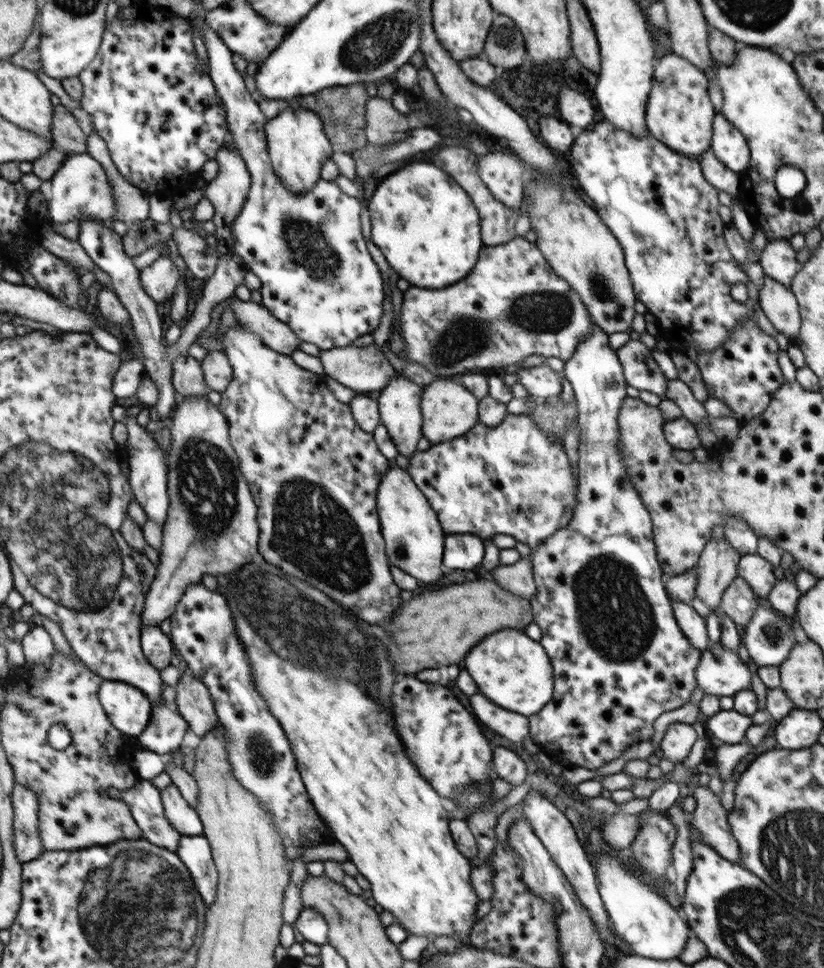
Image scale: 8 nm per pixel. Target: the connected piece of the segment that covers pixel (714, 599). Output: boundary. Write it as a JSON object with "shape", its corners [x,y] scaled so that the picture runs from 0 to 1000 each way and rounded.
{"shape":[[[880,557],[858,560],[846,581],[843,616],[847,616],[863,631],[873,628],[879,611],[897,595],[898,573]]]}

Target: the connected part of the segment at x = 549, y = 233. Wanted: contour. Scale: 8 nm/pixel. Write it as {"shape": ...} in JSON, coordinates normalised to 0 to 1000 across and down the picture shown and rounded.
{"shape":[[[642,176],[635,183],[633,200],[636,200],[636,206],[644,207],[637,222],[643,226],[644,236],[648,237],[650,246],[653,246],[649,251],[654,254],[664,273],[677,285],[687,288],[689,293],[704,305],[717,331],[723,333],[737,346],[745,345],[745,343],[763,343],[767,340],[769,324],[772,324],[769,314],[772,314],[773,308],[768,291],[758,274],[752,251],[727,224],[723,216],[701,194],[689,195],[689,192],[684,190],[671,190],[664,185],[661,187],[644,186]]]}

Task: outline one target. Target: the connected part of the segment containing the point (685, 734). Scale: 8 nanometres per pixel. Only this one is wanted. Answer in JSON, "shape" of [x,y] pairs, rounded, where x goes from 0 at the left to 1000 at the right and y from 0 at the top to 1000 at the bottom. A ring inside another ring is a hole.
{"shape":[[[818,747],[806,757],[800,769],[803,774],[805,783],[816,788],[825,788],[837,779],[842,767],[852,759],[843,749]]]}

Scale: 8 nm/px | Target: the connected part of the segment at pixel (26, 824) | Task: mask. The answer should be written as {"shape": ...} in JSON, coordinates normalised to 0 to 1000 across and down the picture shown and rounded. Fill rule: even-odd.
{"shape":[[[19,808],[13,820],[16,833],[16,875],[27,890],[46,887],[52,882],[46,862],[46,823],[40,816]]]}

